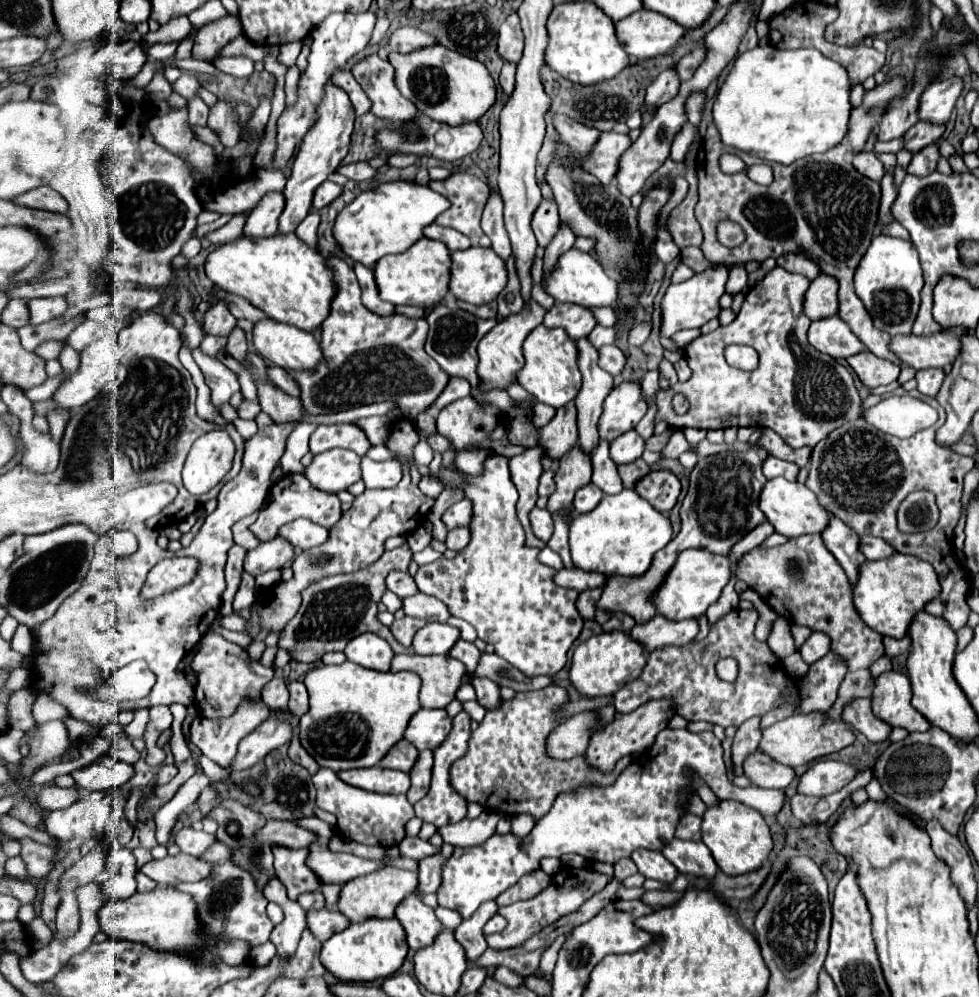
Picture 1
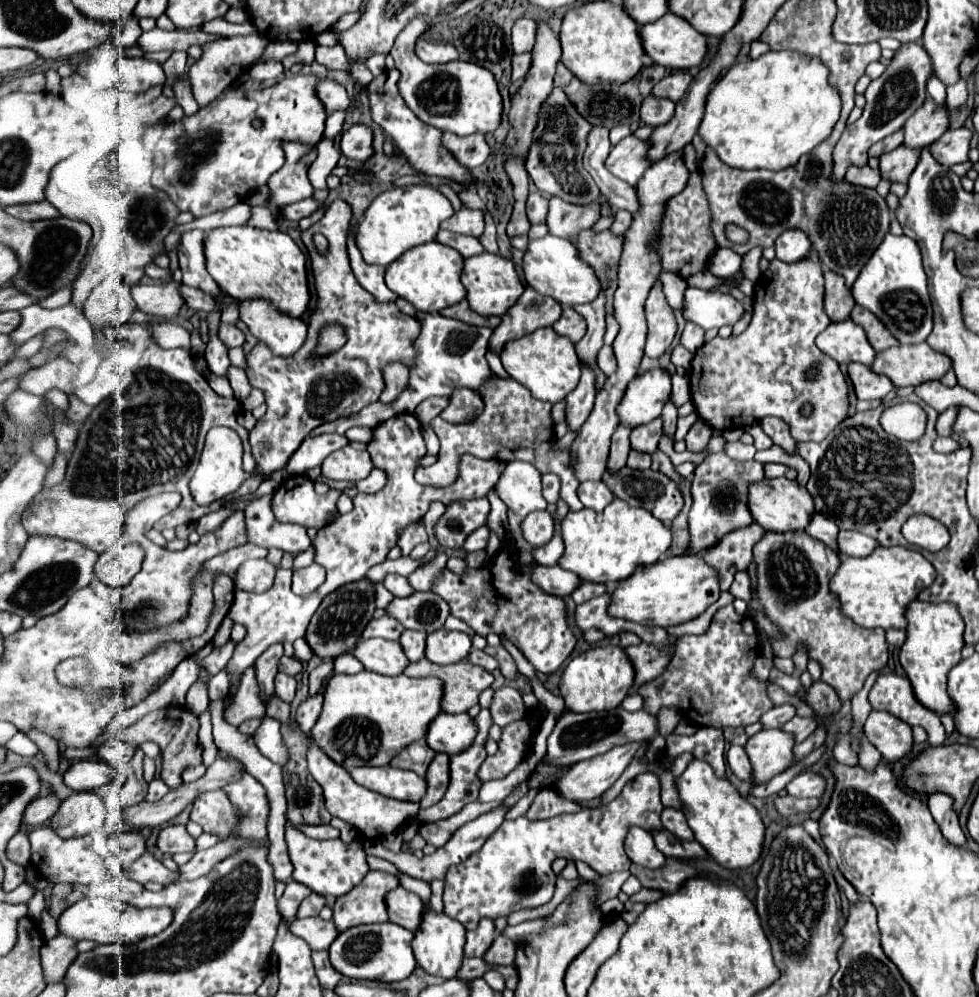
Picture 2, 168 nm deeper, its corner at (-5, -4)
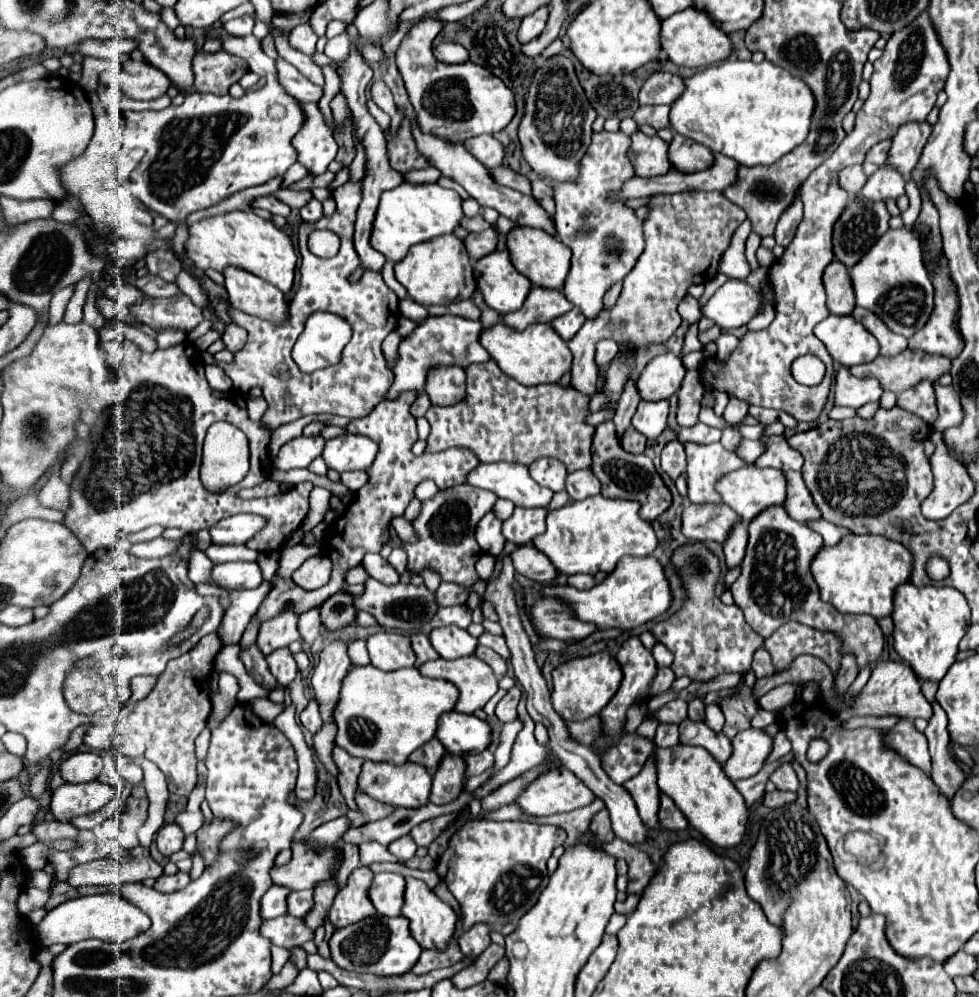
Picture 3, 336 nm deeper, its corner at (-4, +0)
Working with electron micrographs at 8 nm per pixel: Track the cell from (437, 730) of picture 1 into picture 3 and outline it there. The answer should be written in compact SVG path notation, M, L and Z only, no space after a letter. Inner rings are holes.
M448 711L440 717L436 737L444 743L446 751L452 755L468 755L468 753L482 753L490 747L492 729L486 721L464 715L458 711Z

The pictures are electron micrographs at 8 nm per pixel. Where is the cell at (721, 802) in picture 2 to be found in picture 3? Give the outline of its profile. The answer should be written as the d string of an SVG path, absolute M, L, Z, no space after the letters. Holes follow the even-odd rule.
M682 743L670 749L656 747L654 761L660 791L666 793L676 803L676 807L680 807L694 829L698 829L708 841L724 849L734 847L742 841L748 821L746 803L736 791L734 783L728 781L728 777L724 775L722 765L712 759L712 755L704 747Z

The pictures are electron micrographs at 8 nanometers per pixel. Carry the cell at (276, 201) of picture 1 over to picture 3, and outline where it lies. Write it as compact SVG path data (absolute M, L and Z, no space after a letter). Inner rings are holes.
M300 103L300 107L304 111L304 125L294 135L292 145L300 155L298 163L306 165L310 173L320 175L336 157L338 145L334 141L334 131L326 123L318 103Z

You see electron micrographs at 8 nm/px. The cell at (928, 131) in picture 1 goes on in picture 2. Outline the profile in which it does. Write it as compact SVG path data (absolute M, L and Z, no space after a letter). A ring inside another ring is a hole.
M899 145L891 153L879 157L879 171L889 181L907 181L911 171L917 165L921 149L909 149L907 145Z

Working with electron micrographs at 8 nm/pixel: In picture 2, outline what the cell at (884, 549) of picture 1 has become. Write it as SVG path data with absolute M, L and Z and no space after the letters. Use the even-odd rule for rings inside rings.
M841 531L839 533L839 549L843 555L865 557L865 555L871 555L871 551L877 547L879 547L879 543L873 537L861 535L857 531Z

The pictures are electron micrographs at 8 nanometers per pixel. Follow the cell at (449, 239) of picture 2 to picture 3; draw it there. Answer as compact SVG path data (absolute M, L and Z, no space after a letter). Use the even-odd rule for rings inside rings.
M492 227L482 231L482 233L470 233L468 239L464 241L464 245L466 245L468 255L476 261L476 259L496 251L496 247L498 247L498 233Z

